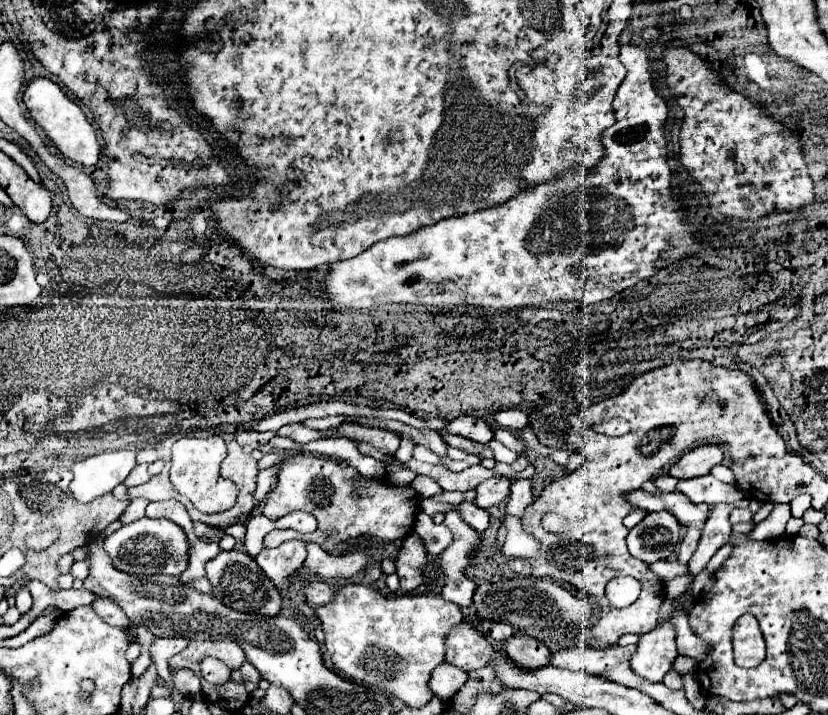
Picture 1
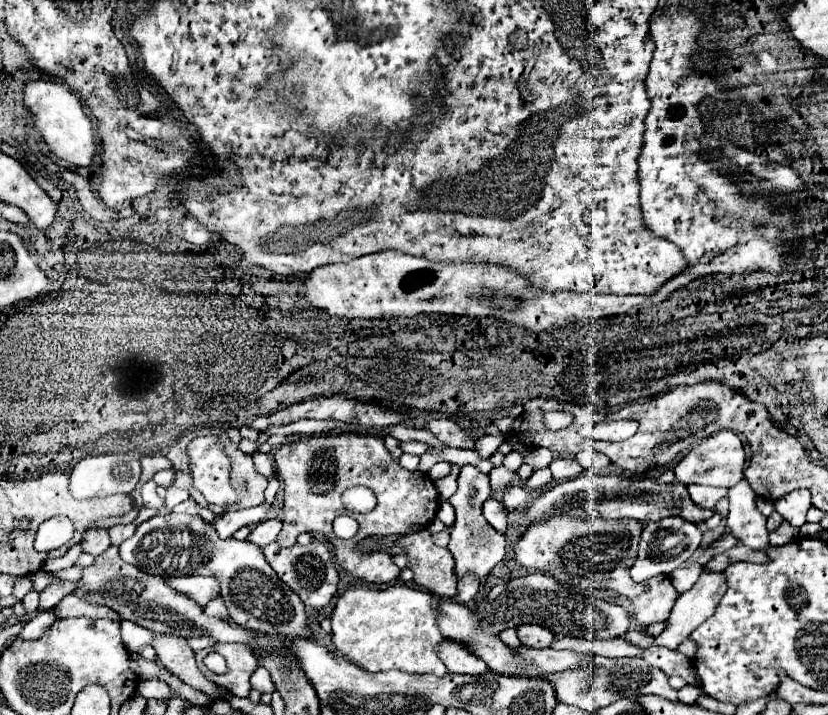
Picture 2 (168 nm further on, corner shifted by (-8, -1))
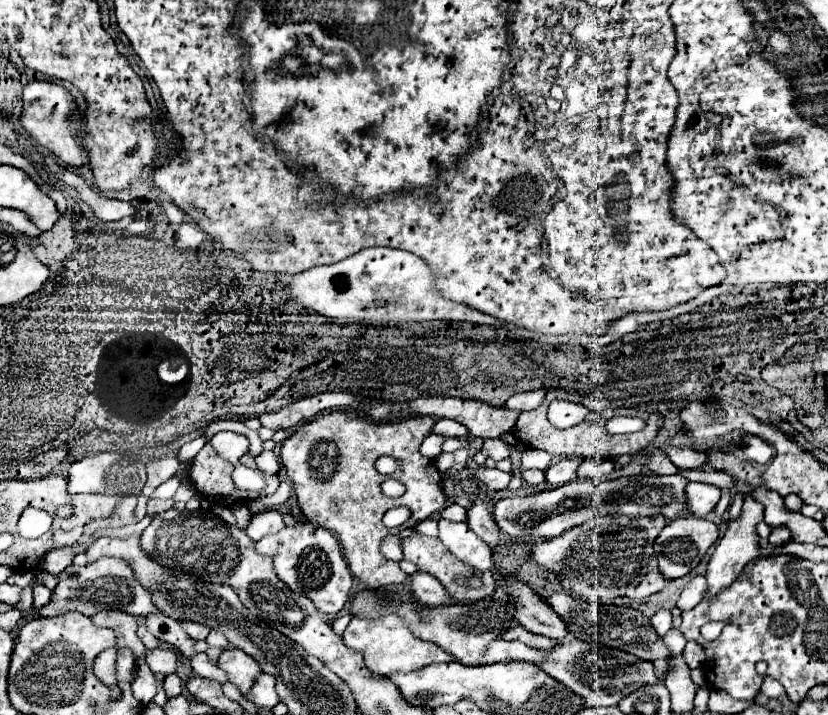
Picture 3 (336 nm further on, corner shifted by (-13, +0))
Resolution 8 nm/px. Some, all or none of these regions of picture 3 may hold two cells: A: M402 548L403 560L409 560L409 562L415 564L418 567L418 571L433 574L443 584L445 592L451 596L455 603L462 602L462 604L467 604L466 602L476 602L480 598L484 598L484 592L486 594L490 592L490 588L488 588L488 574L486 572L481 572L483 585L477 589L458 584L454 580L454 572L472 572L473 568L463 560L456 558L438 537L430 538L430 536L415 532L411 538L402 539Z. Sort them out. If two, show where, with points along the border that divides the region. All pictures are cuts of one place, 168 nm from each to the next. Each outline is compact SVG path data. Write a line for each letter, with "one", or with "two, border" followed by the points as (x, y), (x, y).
A: one

